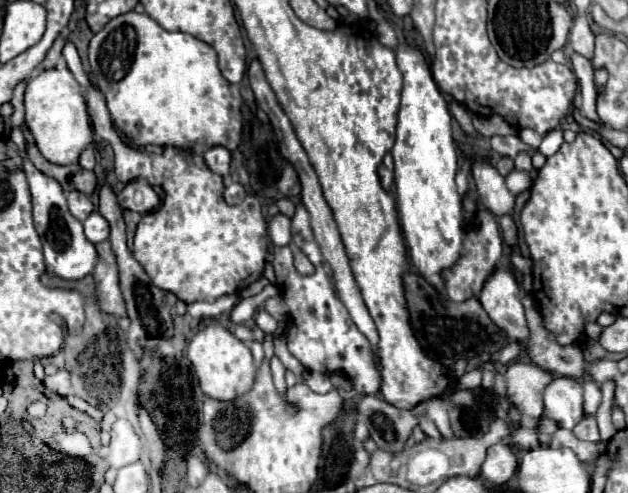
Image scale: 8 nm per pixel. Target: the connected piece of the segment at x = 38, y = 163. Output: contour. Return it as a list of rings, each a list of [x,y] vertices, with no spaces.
[[[27,145],[27,159],[45,175],[53,177],[59,181],[59,185],[63,187],[65,193],[77,189],[85,195],[91,195],[97,187],[97,177],[93,171],[83,169],[79,163],[71,163],[71,165],[55,165],[49,163],[35,145]]]

